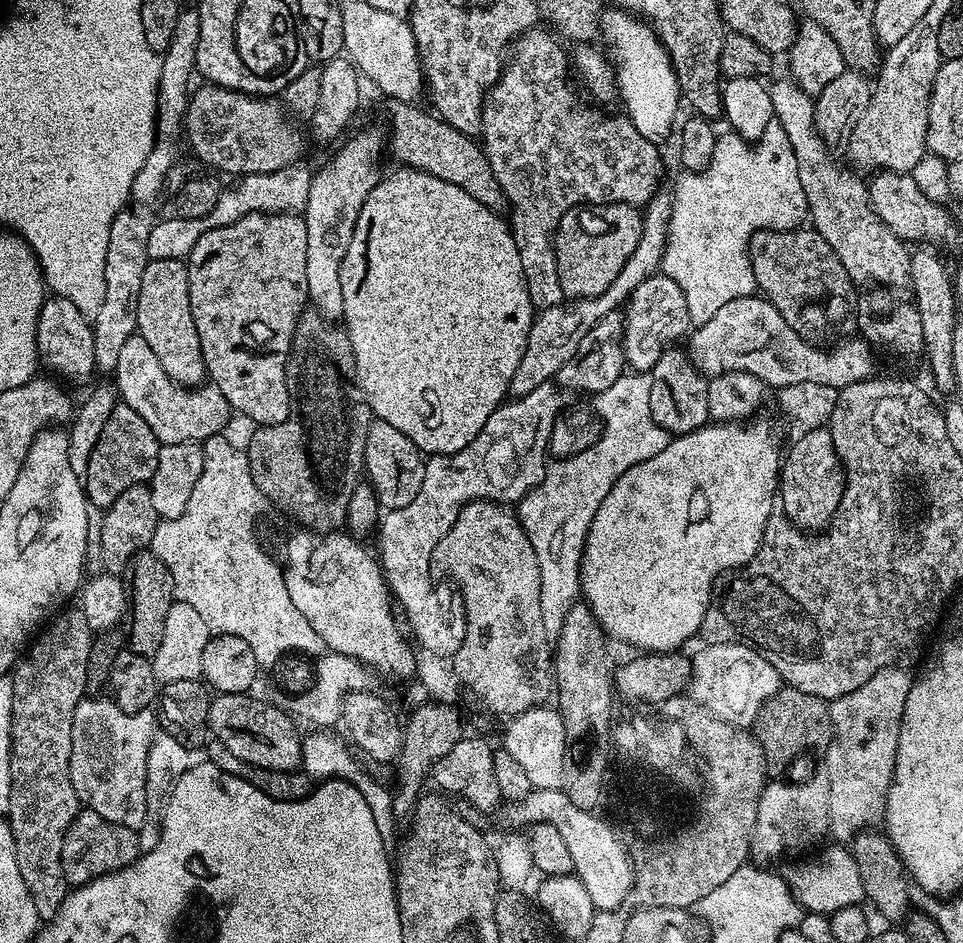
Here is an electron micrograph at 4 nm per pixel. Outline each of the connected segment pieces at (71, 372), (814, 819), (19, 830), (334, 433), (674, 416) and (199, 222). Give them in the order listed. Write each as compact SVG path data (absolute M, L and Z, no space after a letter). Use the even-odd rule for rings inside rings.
M49 295L38 314L36 354L39 363L43 367L45 364L53 372L49 373L61 381L69 380L72 384L84 384L91 376L97 375L92 324L82 314L82 310L74 306L74 302L69 302L61 296Z
M822 774L801 784L783 784L776 780L765 783L758 812L754 818L750 856L757 865L767 865L767 860L780 860L791 852L800 852L816 844L829 831L830 786Z
M72 606L64 611L61 611L31 641L30 647L17 660L15 668L10 673L12 749L10 750L10 802L6 819L14 834L18 868L22 870L22 878L25 879L26 886L30 890L30 898L34 898L34 906L38 910L41 921L44 922L51 921L70 891L62 870L62 838L66 838L66 830L70 822L74 822L76 813L82 807L76 797L74 782L70 782L70 754L72 753L70 730L74 730L74 710L78 702L86 696L88 688L86 662L90 658L90 646L94 639L90 626L86 626L86 614L82 614L79 607Z
M305 310L300 321L296 324L296 329L292 335L292 349L288 352L288 361L286 362L286 386L288 387L288 395L292 397L292 412L282 421L281 424L270 424L260 426L255 429L256 433L249 438L246 443L246 451L248 461L250 462L250 474L254 478L254 486L258 486L258 490L264 496L265 501L270 505L277 504L284 512L289 512L293 516L295 523L301 528L307 528L309 532L334 532L345 527L348 519L348 507L350 506L350 498L354 494L356 487L362 482L364 471L364 447L366 446L366 434L370 430L373 422L372 408L366 402L364 392L360 385L356 383L356 363L354 362L354 354L350 346L350 338L348 333L344 331L339 323L330 321L324 317L321 312L315 310Z
M673 346L665 350L662 358L658 358L658 362L654 362L650 375L652 377L650 382L650 414L654 418L654 422L658 422L658 426L662 426L673 437L678 437L690 434L709 423L710 417L706 406L709 377L698 371L683 347Z
M305 163L291 164L282 170L267 172L260 175L248 175L235 181L229 189L221 189L214 209L202 218L186 218L175 215L174 218L160 219L153 223L150 236L147 239L147 256L149 260L161 261L174 258L175 260L187 259L202 233L210 229L224 228L233 225L239 218L248 217L252 213L293 213L300 214L306 206L310 196L310 182L313 171Z

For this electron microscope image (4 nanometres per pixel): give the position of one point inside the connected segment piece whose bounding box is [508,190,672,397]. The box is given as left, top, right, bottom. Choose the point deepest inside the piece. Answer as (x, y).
(555, 333)

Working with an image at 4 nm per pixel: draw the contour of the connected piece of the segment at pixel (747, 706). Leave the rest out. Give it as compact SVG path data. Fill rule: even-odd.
M704 644L697 656L691 657L690 695L697 704L706 706L718 718L739 728L751 729L762 706L781 688L778 670L750 646L741 644Z

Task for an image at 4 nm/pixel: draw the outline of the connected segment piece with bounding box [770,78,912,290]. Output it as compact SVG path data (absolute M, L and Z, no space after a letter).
M790 78L774 81L773 84L770 84L770 91L772 93L772 114L775 123L779 124L781 130L786 134L786 138L790 138L794 158L798 158L798 178L802 181L804 202L807 215L810 217L811 227L818 234L822 234L822 238L826 238L826 242L830 242L834 254L838 254L838 258L842 258L842 266L846 266L846 274L850 274L853 284L857 286L879 286L884 290L907 289L912 282L912 275L910 274L912 252L909 245L900 240L898 234L894 234L894 230L890 230L890 226L886 226L886 222L882 222L878 218L878 214L874 214L872 205L868 202L868 189L865 181L863 179L860 181L855 176L855 174L857 175L855 171L852 171L853 173L847 172L828 153L831 152L829 145L824 143L816 129L816 105L813 97L805 94Z

